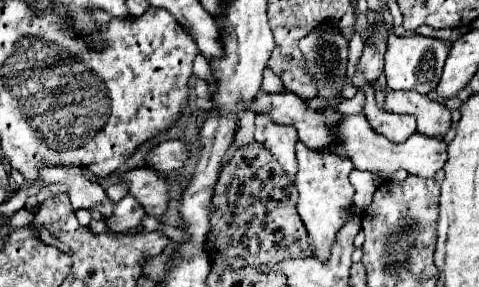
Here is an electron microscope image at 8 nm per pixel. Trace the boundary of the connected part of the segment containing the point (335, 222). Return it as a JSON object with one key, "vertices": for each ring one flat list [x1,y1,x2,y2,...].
{"vertices":[[302,143,296,145,296,157,298,157,296,187,300,193,298,213,300,213,300,219,306,227,306,231,308,231,308,243,312,249,312,257,316,257,320,261,328,261,336,233,346,223,348,209,352,205,354,187,350,185,348,175,354,169,354,165,352,165,352,161,348,161,336,153,310,151]]}

